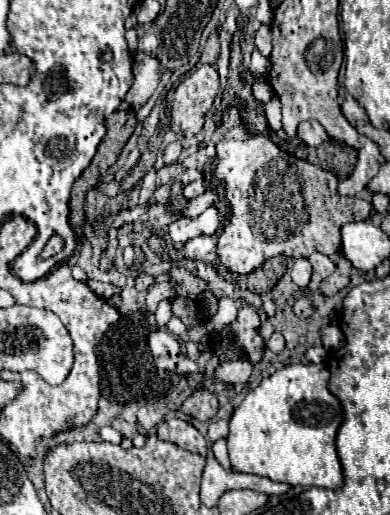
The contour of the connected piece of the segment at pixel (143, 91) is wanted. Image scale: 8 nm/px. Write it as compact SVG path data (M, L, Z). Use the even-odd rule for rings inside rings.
M142 51L134 53L134 85L126 95L126 103L132 107L142 107L150 95L156 91L162 77L162 65L156 57L150 57Z

